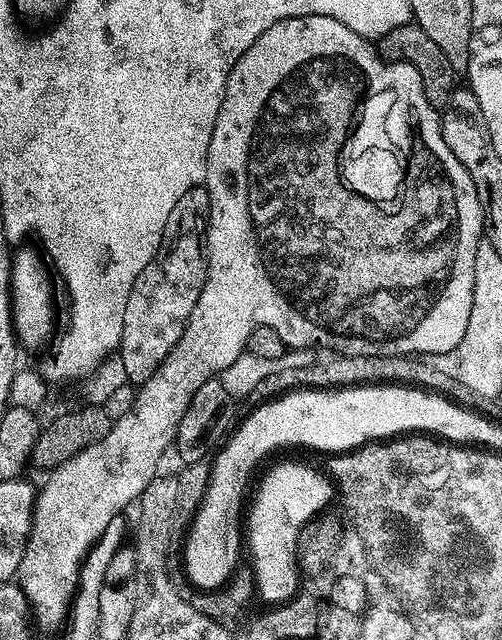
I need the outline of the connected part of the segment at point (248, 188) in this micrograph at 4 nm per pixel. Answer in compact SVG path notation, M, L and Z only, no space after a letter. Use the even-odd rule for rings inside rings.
M297 16L296 18L284 18L280 22L276 22L276 26L268 26L268 30L264 30L264 34L260 34L260 38L256 38L256 42L252 42L252 46L248 46L246 53L238 59L236 66L228 74L224 98L220 102L220 114L216 114L216 126L212 130L212 142L208 146L204 187L206 187L210 195L210 224L206 227L206 281L204 282L204 290L200 290L200 298L196 302L196 306L192 306L192 314L188 318L186 329L176 342L176 346L172 346L172 350L166 355L164 362L160 362L158 369L156 369L137 391L135 391L131 409L128 410L123 417L120 417L119 420L115 420L111 423L110 433L100 442L92 442L92 446L80 450L80 454L76 454L76 458L68 458L68 462L64 462L59 468L53 469L53 471L47 475L50 477L43 482L42 488L40 484L40 487L37 489L34 498L32 526L30 527L30 533L26 539L24 554L20 558L20 566L18 567L18 574L16 577L16 583L25 594L29 611L32 613L33 619L37 621L37 623L38 620L42 624L48 623L65 605L67 607L71 601L73 601L76 591L76 581L82 571L83 560L85 560L86 555L89 554L90 549L97 544L100 537L105 534L106 527L115 523L115 521L119 519L117 516L120 515L130 503L131 507L131 505L139 499L145 487L156 477L156 473L159 471L157 470L158 463L161 462L162 455L166 452L166 447L169 449L171 445L173 445L174 435L180 426L180 418L184 418L184 410L188 410L188 402L192 402L192 394L196 394L196 390L200 390L200 386L204 386L204 382L215 379L215 377L222 373L228 366L232 366L232 362L236 362L236 358L246 351L248 334L252 334L252 330L256 330L260 326L268 326L272 330L276 330L276 334L280 334L283 343L285 343L287 349L290 350L295 348L309 348L311 350L325 350L327 353L340 356L413 354L418 358L429 358L432 354L444 354L448 350L454 350L460 338L464 338L464 330L468 330L468 314L472 314L472 286L474 285L474 275L476 274L476 250L478 249L480 241L483 239L483 197L476 190L476 186L472 186L472 178L468 178L468 170L464 170L462 163L456 159L456 154L452 154L452 150L448 150L448 142L444 142L444 134L442 133L442 122L439 109L433 108L428 102L416 66L406 64L403 60L387 62L383 59L377 47L375 47L371 41L365 40L363 36L356 34L352 30L348 30L348 26L344 26L344 22L336 22L336 18L332 18L331 16Z

